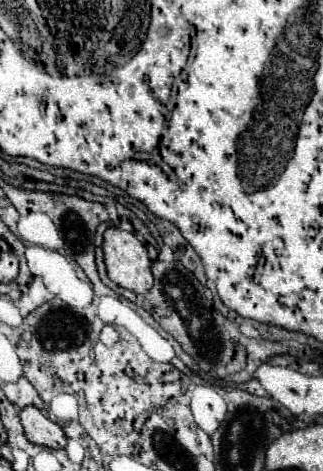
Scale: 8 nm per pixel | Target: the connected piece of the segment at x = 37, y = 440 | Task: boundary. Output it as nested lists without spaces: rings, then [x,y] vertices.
[[[37,407],[21,409],[21,425],[25,427],[25,437],[35,445],[43,445],[49,449],[67,447],[67,435],[61,425],[45,417]]]

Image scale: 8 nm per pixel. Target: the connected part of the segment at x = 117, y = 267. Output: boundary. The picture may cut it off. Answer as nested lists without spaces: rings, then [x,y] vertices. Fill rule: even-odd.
[[[109,227],[103,235],[107,275],[113,283],[133,293],[147,293],[153,285],[151,261],[145,245],[129,231]]]

